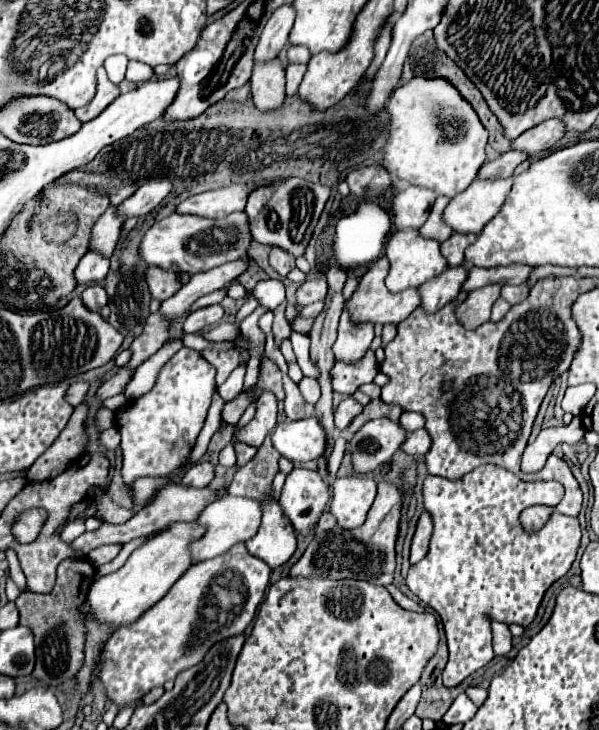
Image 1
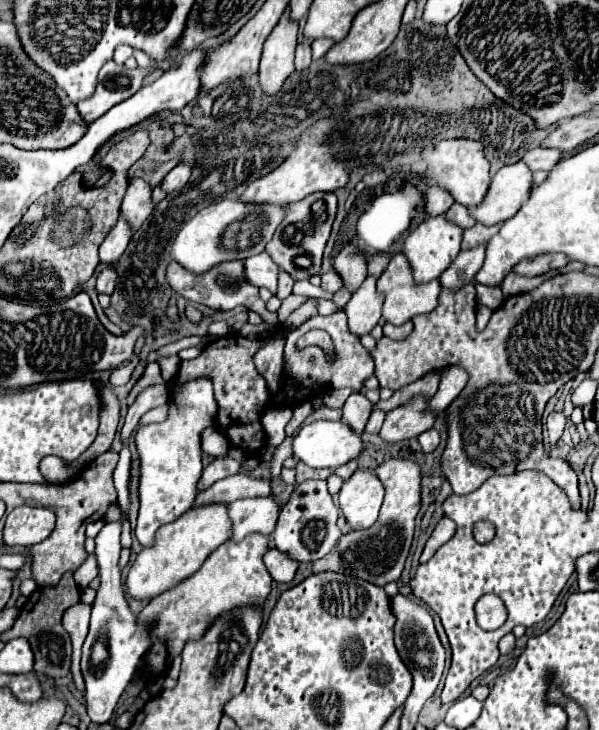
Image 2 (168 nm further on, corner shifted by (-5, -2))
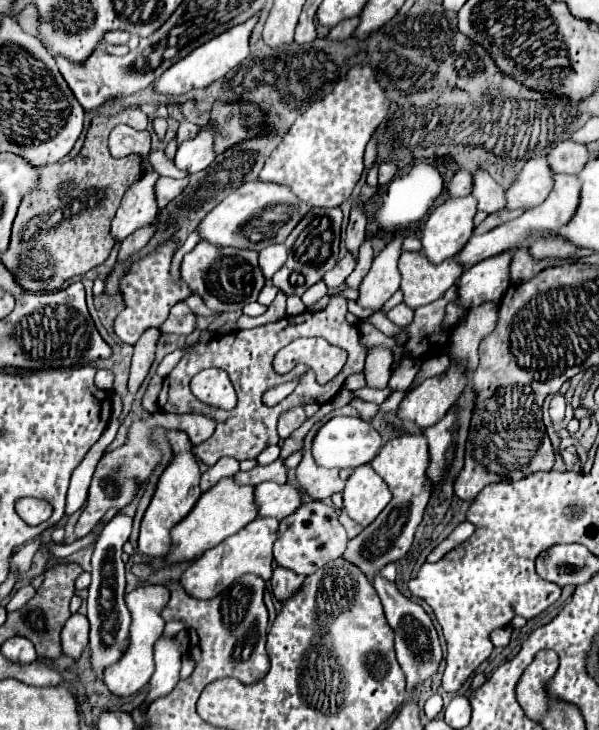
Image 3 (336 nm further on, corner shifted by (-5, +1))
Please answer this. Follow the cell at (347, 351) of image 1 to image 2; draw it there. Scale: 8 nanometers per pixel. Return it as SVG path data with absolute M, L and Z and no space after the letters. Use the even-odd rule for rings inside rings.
M368 277L360 289L350 297L350 301L344 307L344 313L348 317L348 329L358 339L362 335L368 335L380 321L382 313L382 295L376 293L376 279Z

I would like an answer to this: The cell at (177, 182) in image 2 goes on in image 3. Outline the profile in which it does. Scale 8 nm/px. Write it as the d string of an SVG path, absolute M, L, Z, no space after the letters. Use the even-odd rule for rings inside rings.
M212 124L200 126L200 130L196 132L194 138L190 138L178 146L178 152L174 158L176 166L188 174L206 170L216 158L214 136L216 136L216 130Z

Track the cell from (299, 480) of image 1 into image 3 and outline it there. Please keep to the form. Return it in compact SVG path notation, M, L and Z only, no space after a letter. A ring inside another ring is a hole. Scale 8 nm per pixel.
M308 502L298 508L292 516L280 522L280 534L274 544L274 562L300 576L310 576L324 564L340 558L346 550L348 536L344 526L338 522L336 510L324 502Z

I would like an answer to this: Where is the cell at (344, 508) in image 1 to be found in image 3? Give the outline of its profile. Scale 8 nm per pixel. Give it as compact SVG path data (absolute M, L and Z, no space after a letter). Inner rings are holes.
M370 464L352 470L342 496L346 514L362 526L374 522L392 498L386 482L374 472Z

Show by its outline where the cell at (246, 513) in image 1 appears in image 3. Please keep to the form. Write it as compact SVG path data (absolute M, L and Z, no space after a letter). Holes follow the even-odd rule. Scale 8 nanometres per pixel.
M262 482L256 486L256 504L260 508L260 516L284 520L302 506L302 494L292 484Z

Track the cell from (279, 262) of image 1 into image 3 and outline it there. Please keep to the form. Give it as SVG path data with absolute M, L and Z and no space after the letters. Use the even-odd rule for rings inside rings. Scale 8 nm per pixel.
M278 292L276 300L270 304L270 308L258 316L258 318L252 318L252 320L246 320L246 316L240 316L238 318L238 328L256 328L256 326L264 326L264 324L270 324L274 320L280 320L286 316L286 296L282 296L282 292Z

